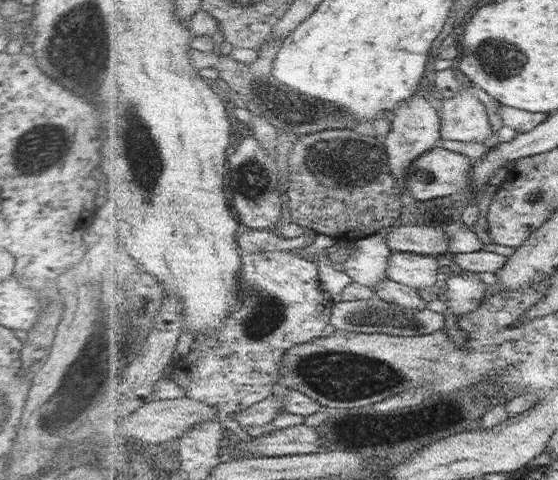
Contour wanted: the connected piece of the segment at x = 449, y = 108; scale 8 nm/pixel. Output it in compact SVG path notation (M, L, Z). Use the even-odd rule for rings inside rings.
M464 87L458 97L445 98L442 110L443 139L486 143L494 135L494 127L486 105L473 90Z

